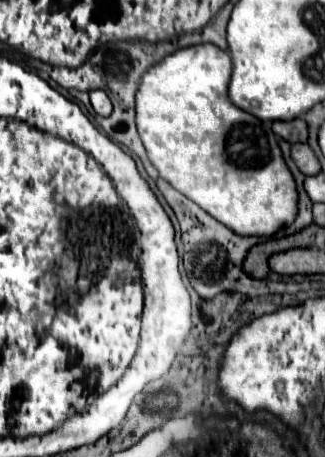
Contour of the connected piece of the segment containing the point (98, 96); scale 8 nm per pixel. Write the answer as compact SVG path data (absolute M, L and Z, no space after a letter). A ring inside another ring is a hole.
M99 89L91 91L89 97L91 97L91 105L93 105L97 115L101 115L101 117L109 117L111 115L111 101L103 91L99 91Z

